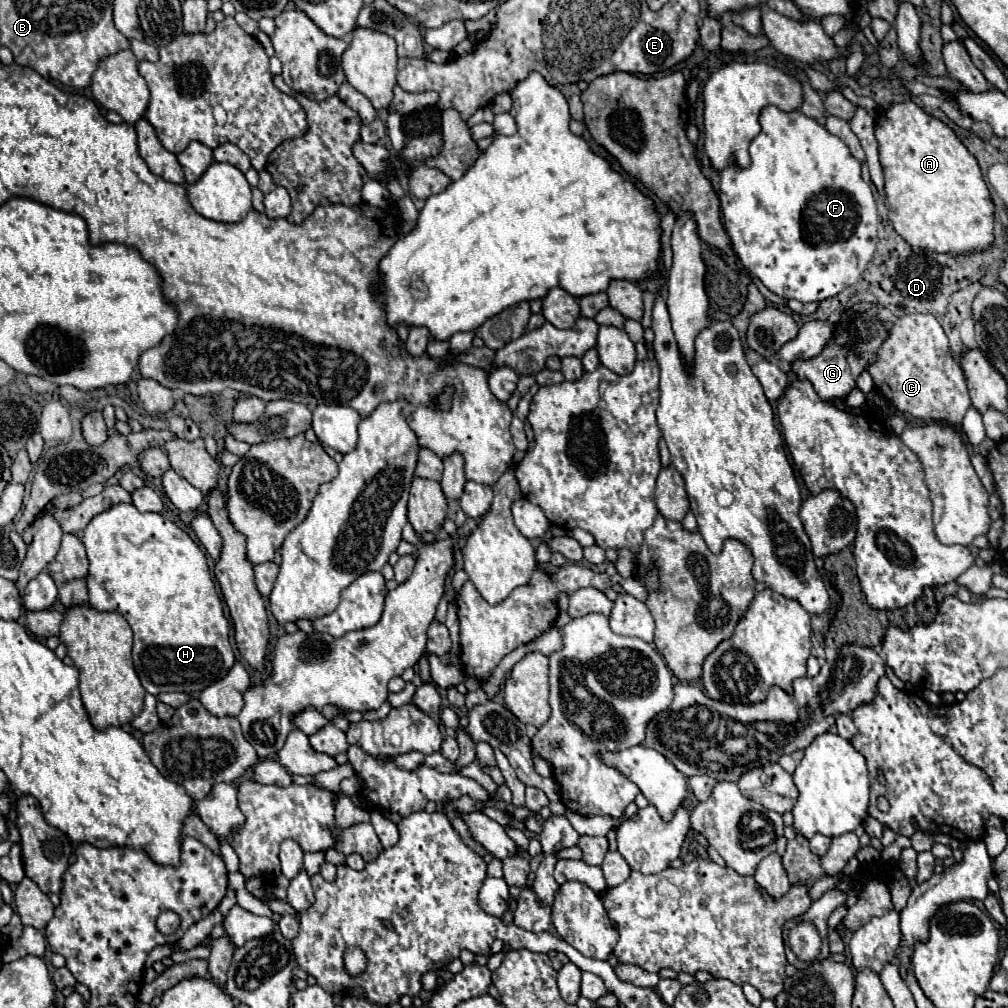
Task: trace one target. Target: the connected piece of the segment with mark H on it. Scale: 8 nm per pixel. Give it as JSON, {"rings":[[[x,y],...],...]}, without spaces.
{"rings":[[[118,503],[88,523],[82,543],[90,561],[86,577],[90,605],[98,611],[118,611],[128,619],[134,631],[134,669],[148,693],[158,695],[180,691],[198,697],[204,687],[210,687],[228,675],[234,665],[230,625],[224,617],[224,607],[216,593],[206,555],[188,533],[160,513],[140,513],[132,503]]]}

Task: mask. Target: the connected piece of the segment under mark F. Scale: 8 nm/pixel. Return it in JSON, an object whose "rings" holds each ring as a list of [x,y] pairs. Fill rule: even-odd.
{"rings":[[[764,107],[764,111],[760,113],[760,125],[762,125],[760,135],[756,135],[750,141],[750,147],[748,147],[752,163],[748,167],[728,165],[728,167],[724,167],[720,171],[720,191],[718,191],[718,197],[720,197],[720,203],[722,203],[724,225],[726,225],[726,231],[728,231],[730,239],[732,239],[734,251],[740,257],[742,265],[754,277],[758,277],[776,295],[786,297],[786,299],[798,299],[802,303],[806,303],[806,301],[816,301],[818,303],[818,301],[830,299],[830,297],[842,293],[846,287],[854,285],[860,279],[862,271],[866,269],[868,261],[874,255],[874,249],[876,249],[876,229],[878,229],[878,211],[876,211],[876,203],[874,203],[870,185],[862,181],[862,177],[860,177],[860,161],[850,155],[846,143],[842,139],[838,139],[836,135],[828,133],[824,125],[820,125],[816,119],[806,117],[798,109],[796,111],[780,111],[778,107]]]}

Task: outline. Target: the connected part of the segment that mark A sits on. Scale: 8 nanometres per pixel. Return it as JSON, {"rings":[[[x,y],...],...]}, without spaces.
{"rings":[[[894,103],[886,109],[884,115],[876,121],[876,139],[880,151],[880,163],[884,171],[884,191],[888,205],[888,219],[894,225],[894,231],[912,247],[930,249],[936,253],[960,255],[968,251],[982,251],[992,241],[994,229],[994,205],[990,191],[982,179],[982,171],[962,145],[956,133],[942,123],[940,119],[924,113],[916,103]]]}

